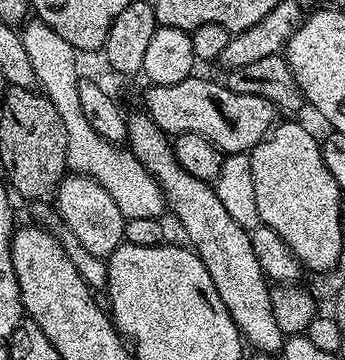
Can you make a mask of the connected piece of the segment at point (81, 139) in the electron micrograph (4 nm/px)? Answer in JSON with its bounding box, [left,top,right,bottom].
[21,18,165,220]

